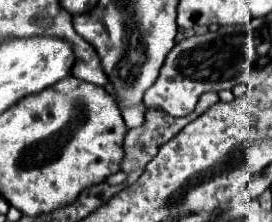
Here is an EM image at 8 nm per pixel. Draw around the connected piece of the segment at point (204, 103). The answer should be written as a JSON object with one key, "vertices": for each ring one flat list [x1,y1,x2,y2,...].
{"vertices":[[206,92,204,96,200,96,200,100,198,100,198,106,196,106,196,110,194,110,194,118,196,116,200,116,200,114,204,114,212,104,216,104,220,98,218,98,218,94,212,94,212,92]]}

